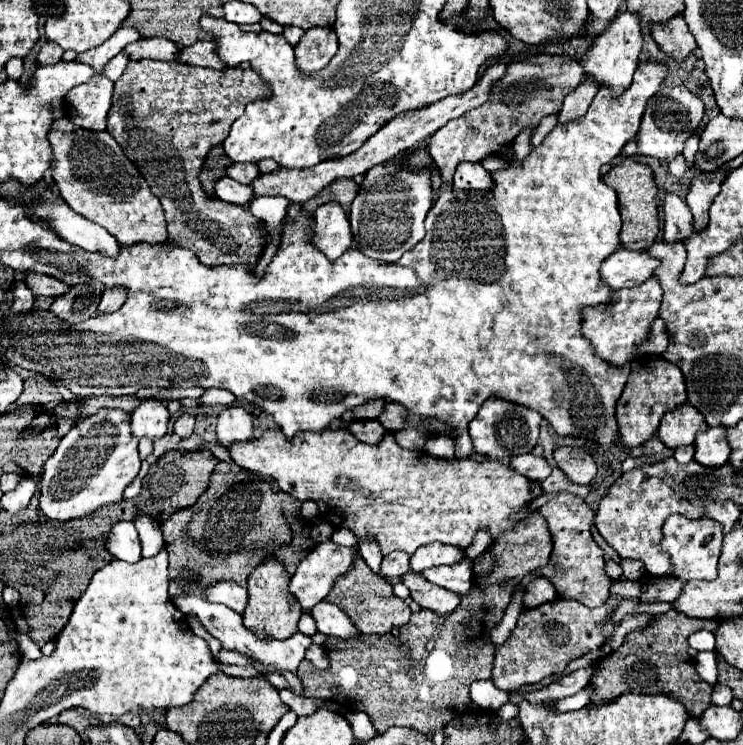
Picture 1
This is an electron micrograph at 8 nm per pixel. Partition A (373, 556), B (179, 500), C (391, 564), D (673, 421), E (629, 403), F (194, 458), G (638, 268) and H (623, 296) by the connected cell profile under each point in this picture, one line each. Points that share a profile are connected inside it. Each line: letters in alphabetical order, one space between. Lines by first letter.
A
B F
C
D
E
G
H

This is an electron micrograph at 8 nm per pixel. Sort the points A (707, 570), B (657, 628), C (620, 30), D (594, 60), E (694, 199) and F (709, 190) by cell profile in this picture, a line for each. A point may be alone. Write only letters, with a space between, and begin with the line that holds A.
A
B
C D
E F

